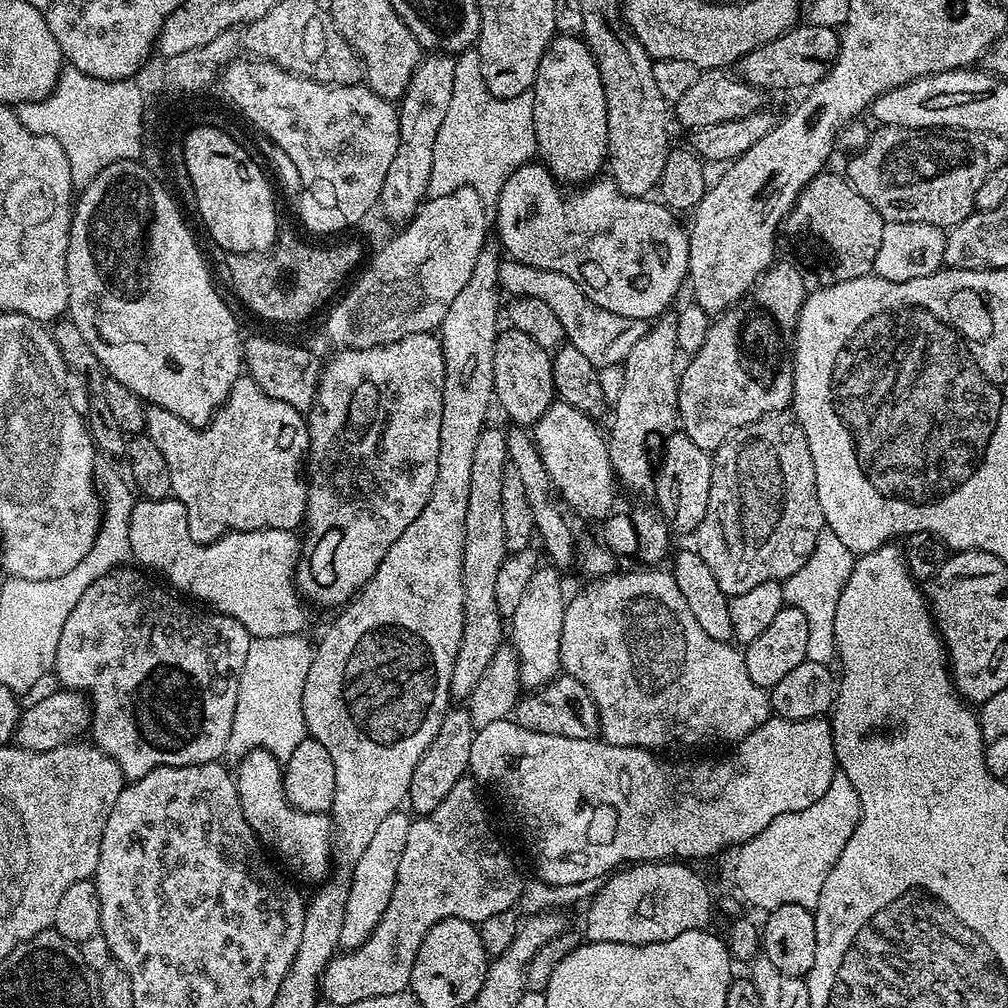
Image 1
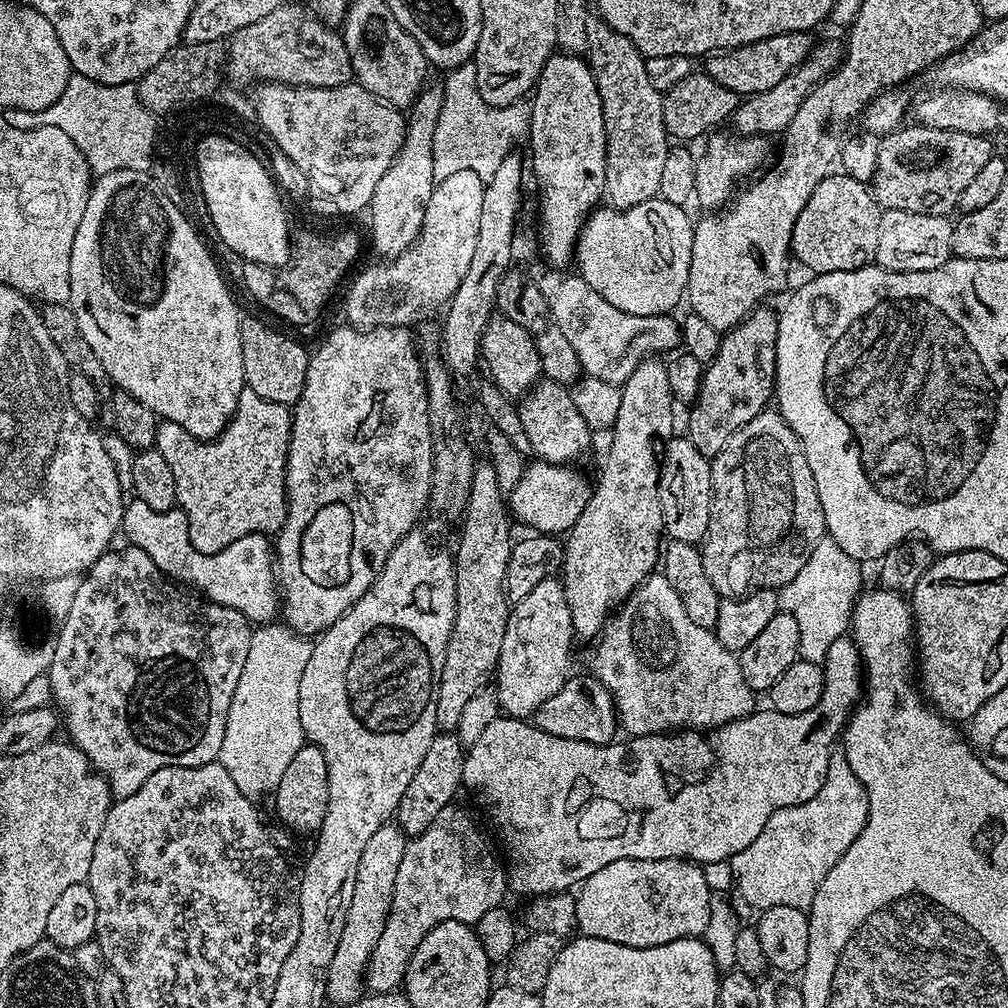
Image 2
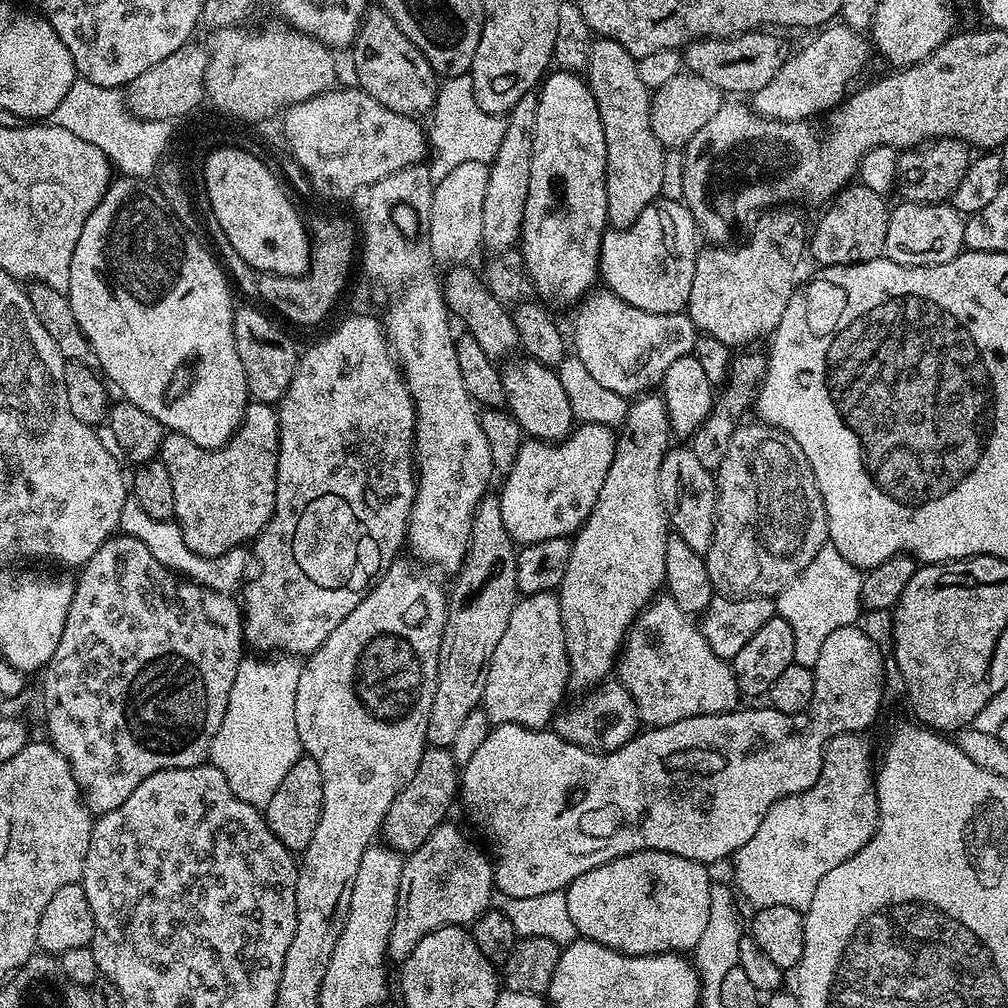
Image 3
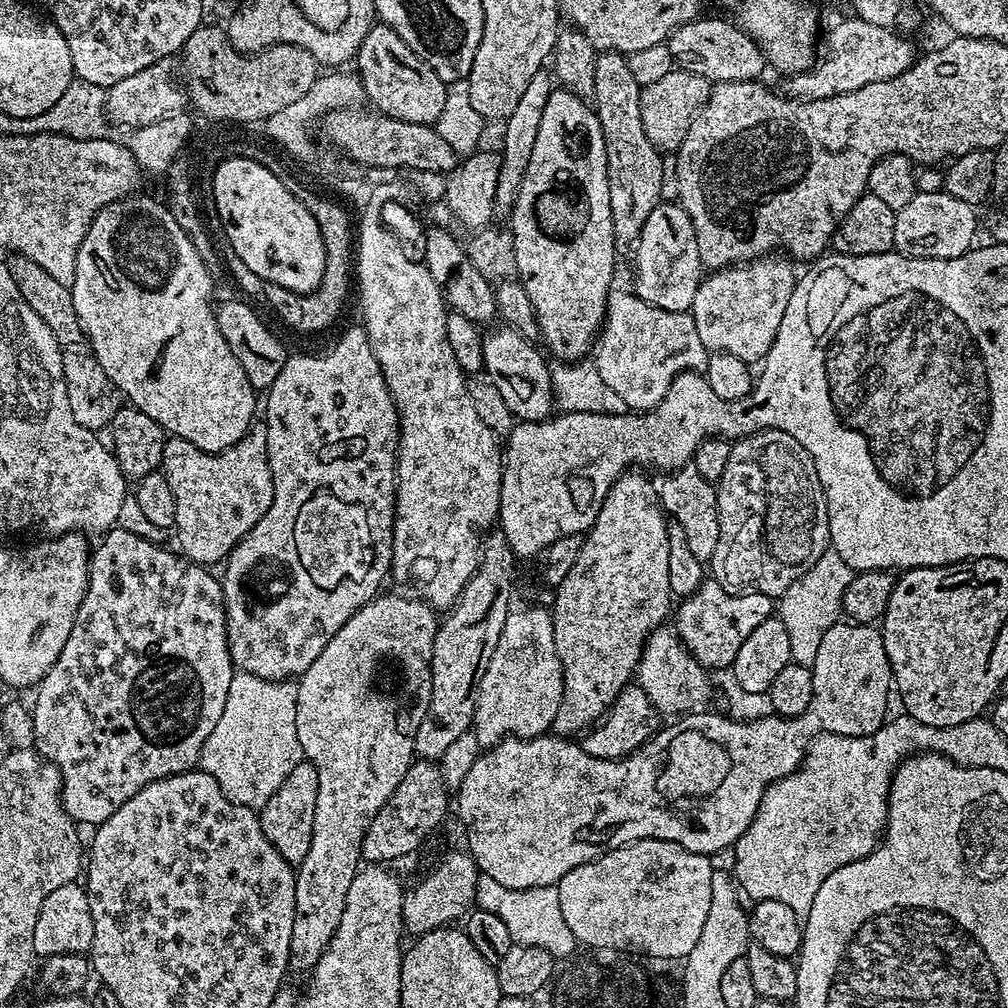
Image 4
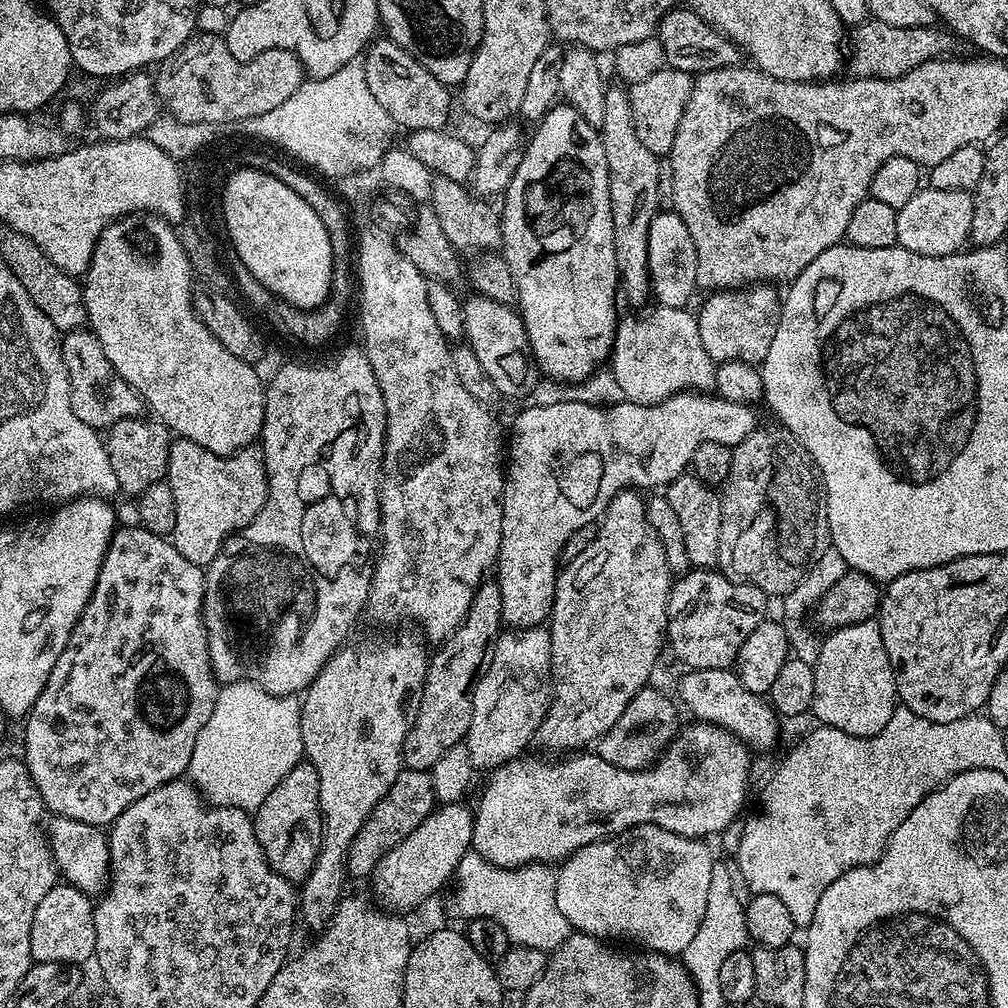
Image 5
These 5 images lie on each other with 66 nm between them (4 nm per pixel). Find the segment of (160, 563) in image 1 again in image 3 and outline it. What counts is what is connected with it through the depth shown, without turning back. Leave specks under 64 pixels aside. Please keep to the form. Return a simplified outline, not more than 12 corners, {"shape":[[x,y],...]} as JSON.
{"shape":[[134,498],[119,531],[162,566],[232,594],[245,583],[247,547],[194,554],[175,519],[150,518]]}

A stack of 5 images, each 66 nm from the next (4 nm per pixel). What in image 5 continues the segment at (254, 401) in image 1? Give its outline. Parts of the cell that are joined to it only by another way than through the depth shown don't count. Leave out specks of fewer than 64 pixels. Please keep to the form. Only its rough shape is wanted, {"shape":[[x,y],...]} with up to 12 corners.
{"shape":[[173,439],[170,537],[211,564],[268,501],[256,446],[219,456]]}

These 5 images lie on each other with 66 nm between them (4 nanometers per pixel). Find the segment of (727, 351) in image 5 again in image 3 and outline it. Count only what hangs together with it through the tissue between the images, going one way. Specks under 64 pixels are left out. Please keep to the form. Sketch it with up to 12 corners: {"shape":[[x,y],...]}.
{"shape":[[780,206],[697,251],[686,309],[727,348],[776,331],[806,228]]}

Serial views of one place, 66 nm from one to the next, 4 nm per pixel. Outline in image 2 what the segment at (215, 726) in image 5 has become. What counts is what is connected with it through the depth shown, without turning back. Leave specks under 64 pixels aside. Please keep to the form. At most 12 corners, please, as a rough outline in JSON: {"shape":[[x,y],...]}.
{"shape":[[257,627],[218,763],[253,802],[306,743],[311,639]]}

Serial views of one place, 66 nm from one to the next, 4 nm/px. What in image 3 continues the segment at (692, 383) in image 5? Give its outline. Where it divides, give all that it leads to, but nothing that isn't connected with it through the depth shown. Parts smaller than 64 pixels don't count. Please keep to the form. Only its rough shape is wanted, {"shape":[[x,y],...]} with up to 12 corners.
{"shape":[[607,287],[579,301],[575,355],[599,385],[647,393],[698,333]]}

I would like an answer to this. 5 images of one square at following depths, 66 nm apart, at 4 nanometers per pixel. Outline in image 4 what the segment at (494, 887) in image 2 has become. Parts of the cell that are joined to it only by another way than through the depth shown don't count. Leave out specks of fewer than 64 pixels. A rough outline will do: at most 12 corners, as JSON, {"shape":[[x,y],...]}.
{"shape":[[448,852],[404,894],[413,937],[467,917],[481,873]]}

